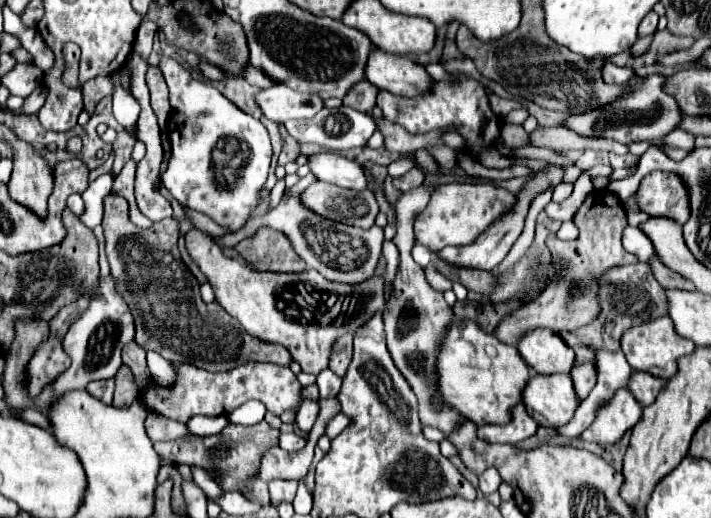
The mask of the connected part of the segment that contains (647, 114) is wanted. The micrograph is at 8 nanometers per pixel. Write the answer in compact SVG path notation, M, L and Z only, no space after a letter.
M659 74L647 76L647 80L643 84L635 86L621 100L617 100L605 108L599 108L599 110L569 116L569 120L563 126L571 128L583 136L611 138L611 140L617 140L621 144L631 144L637 140L647 140L647 142L659 144L663 140L663 136L679 124L679 118L681 118L681 110L679 110L677 102L661 90L663 82L665 82L665 78Z

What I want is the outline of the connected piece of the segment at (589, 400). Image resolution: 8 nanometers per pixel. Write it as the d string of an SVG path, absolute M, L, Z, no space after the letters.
M597 350L595 362L597 362L597 384L577 408L573 422L557 430L559 434L579 436L593 422L593 418L597 418L597 408L607 404L619 388L627 388L633 368L629 366L629 362L621 352Z

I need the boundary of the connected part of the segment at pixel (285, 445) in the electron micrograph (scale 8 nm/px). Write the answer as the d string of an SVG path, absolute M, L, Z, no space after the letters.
M289 432L289 434L281 434L281 438L279 438L279 446L281 446L283 450L287 450L287 452L295 452L295 450L301 450L305 444L307 444L307 442L305 442L305 438L297 436L295 432Z

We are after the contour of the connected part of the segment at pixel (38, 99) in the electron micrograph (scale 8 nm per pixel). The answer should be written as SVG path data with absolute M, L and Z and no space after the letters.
M39 84L37 88L25 99L23 106L17 110L11 110L15 114L37 114L41 106L45 103L47 97L47 90Z

